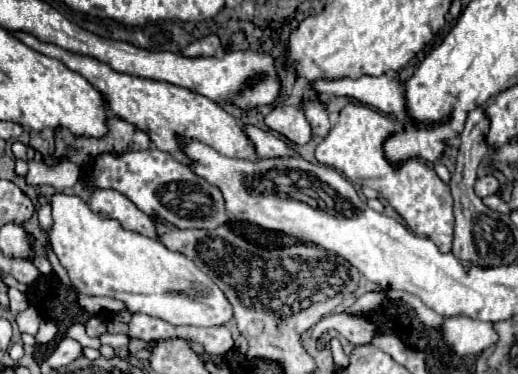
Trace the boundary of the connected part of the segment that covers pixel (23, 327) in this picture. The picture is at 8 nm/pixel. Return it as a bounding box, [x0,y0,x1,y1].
[16,307,40,335]

